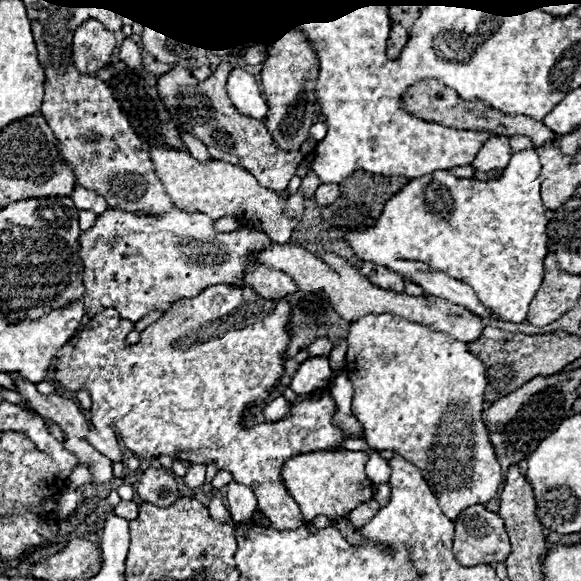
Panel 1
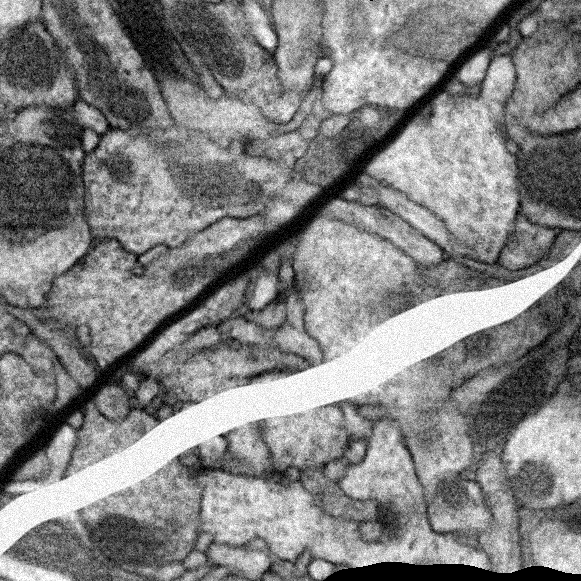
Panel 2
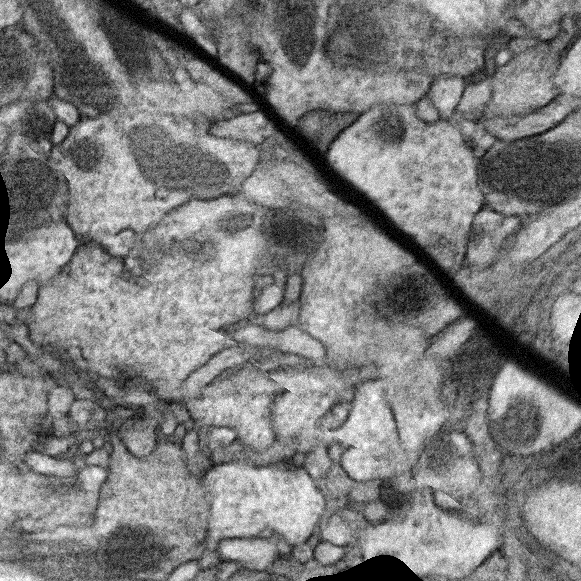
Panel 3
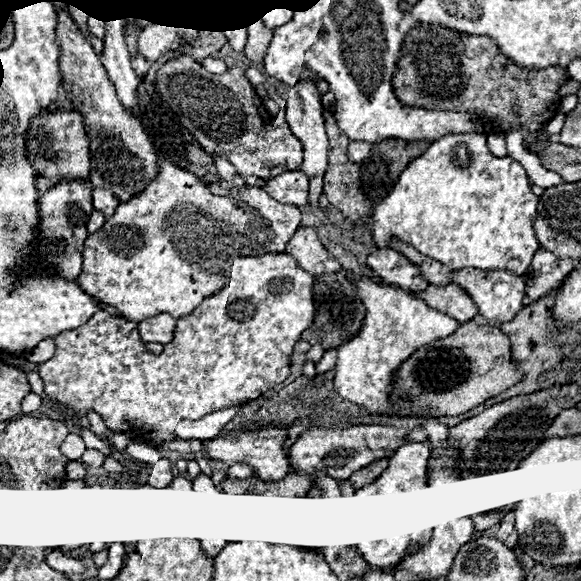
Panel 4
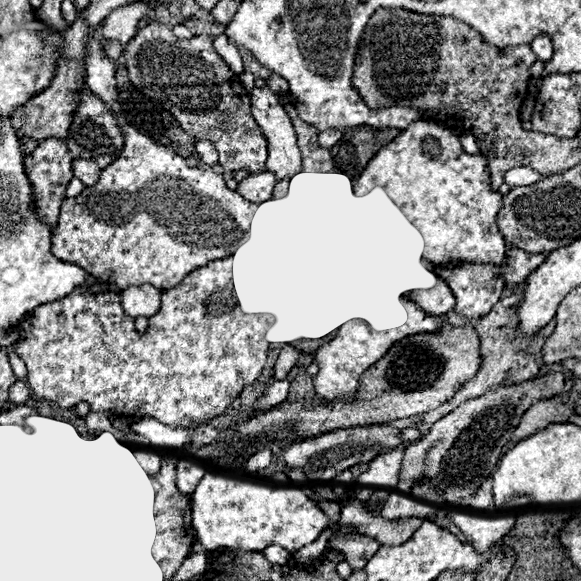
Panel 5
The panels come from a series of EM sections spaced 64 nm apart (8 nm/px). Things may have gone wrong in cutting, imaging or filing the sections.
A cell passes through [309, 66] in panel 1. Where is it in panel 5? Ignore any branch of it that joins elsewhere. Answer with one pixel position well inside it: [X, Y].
[285, 160]

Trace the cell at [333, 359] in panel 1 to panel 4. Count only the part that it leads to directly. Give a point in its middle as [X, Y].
[329, 361]

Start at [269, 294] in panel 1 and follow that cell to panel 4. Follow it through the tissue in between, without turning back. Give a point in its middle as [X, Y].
[306, 249]

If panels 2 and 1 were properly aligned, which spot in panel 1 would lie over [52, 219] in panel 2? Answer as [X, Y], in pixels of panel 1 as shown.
[48, 291]

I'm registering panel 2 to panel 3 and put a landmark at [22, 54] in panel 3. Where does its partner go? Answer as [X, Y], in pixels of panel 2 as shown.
[45, 52]

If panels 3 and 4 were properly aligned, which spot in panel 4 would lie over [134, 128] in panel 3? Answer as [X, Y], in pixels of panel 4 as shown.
[170, 210]

